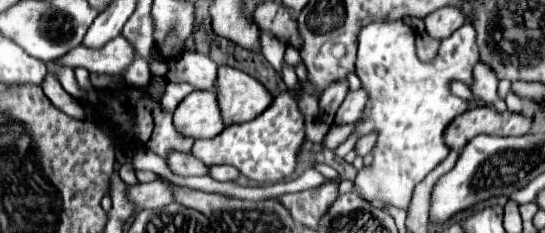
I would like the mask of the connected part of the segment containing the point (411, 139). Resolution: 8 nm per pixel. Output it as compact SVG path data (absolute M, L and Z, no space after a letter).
M402 21L370 23L360 31L356 73L368 91L368 103L354 131L360 137L378 131L378 141L372 149L374 161L356 177L366 197L408 207L414 187L448 155L444 129L456 115L468 109L468 101L454 97L448 85L452 79L472 85L472 67L478 59L476 31L470 23L464 23L440 43L438 57L432 63L422 63L416 57L414 31Z

